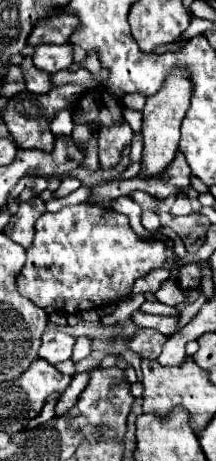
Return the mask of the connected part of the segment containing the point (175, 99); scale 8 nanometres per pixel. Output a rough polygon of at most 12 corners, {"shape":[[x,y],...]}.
{"shape":[[172,71],[142,111],[138,177],[166,171],[178,151],[190,81]]}

